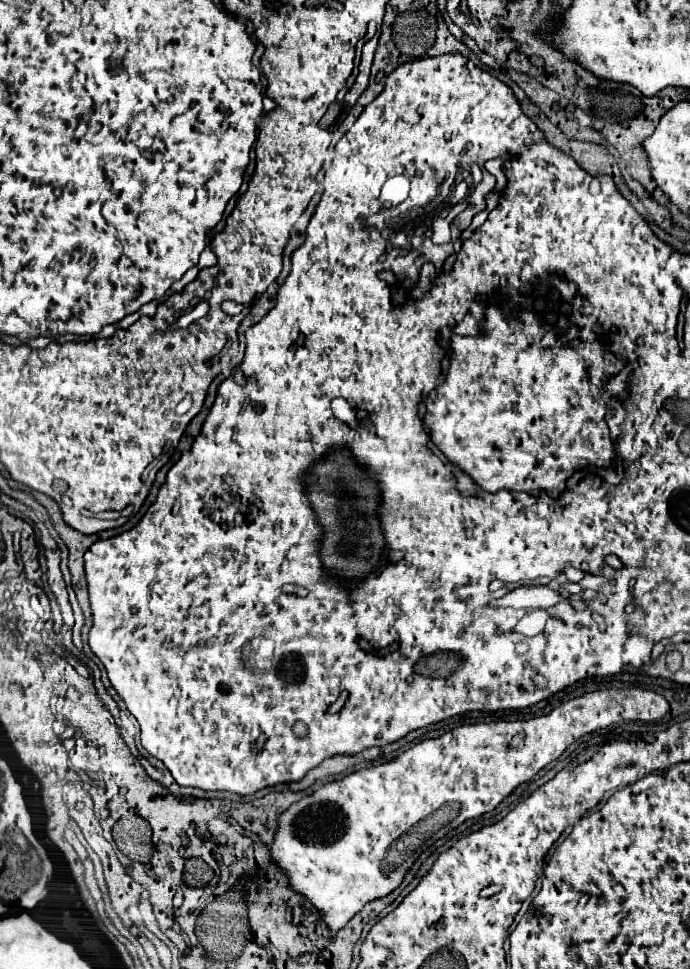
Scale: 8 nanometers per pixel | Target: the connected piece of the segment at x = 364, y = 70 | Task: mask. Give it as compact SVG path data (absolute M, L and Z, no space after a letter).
M369 63L367 64L367 67L360 65L359 74L355 80L355 83L345 95L345 100L347 101L347 103L349 103L349 107L353 106L357 102L358 98L369 84L371 66L369 66Z

